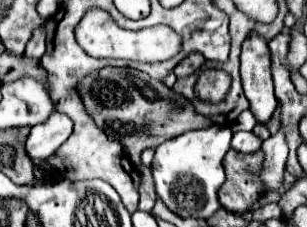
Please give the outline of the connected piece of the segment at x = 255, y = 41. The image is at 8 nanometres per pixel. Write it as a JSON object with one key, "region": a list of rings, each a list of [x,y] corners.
{"region":[[[248,35],[242,43],[242,87],[244,95],[250,101],[250,111],[258,119],[258,123],[266,123],[278,101],[274,97],[274,85],[270,75],[270,49],[262,35]]]}

